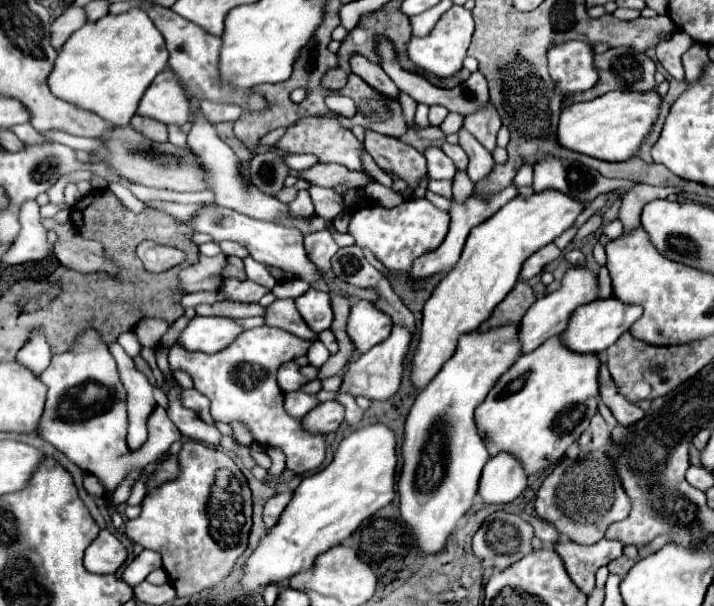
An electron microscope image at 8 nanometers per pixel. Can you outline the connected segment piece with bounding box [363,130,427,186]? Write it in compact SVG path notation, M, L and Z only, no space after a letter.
M367 130L363 146L373 156L379 168L397 174L399 178L407 180L409 186L417 186L419 178L427 172L425 156L397 138Z

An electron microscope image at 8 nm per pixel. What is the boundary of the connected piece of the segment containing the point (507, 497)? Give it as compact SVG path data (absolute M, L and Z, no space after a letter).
M497 454L485 464L481 474L479 496L483 504L507 504L513 502L527 486L527 476L511 454Z

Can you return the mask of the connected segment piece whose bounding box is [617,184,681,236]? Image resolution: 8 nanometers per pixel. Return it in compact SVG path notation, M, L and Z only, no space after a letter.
M635 184L623 196L619 216L617 216L621 220L621 224L623 224L623 236L633 232L639 226L639 216L641 216L641 210L643 210L643 206L647 202L651 202L655 198L667 198L669 194L681 194L681 190L673 188L673 186L655 188L655 186L649 186L649 184Z

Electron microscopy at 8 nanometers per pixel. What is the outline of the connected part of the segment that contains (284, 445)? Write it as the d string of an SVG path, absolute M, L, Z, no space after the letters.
M259 326L239 334L225 350L215 354L187 352L179 344L169 348L169 368L185 370L193 378L195 388L211 400L213 420L231 422L241 420L253 432L255 442L263 446L277 446L287 456L287 468L295 474L303 474L321 466L325 458L325 436L309 434L301 428L301 420L293 420L283 410L283 392L277 386L275 374L283 362L303 356L309 348L309 340L301 340L281 328Z

